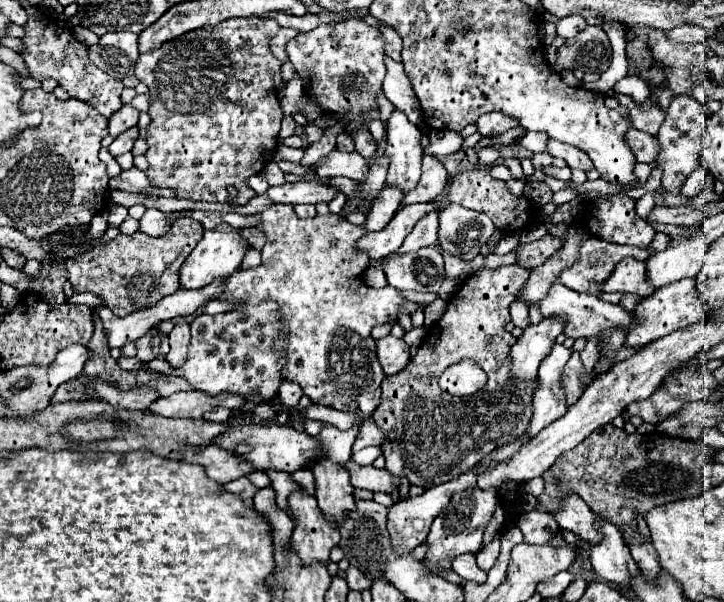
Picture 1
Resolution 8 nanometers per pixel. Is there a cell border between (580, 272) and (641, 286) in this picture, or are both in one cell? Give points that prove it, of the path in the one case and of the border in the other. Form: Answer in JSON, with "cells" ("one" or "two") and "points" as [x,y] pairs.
{"cells":"two","points":[[602,292],[603,283],[611,276],[611,273],[613,273],[615,267],[623,259],[625,259],[625,257],[633,257],[638,261],[646,261]]}

